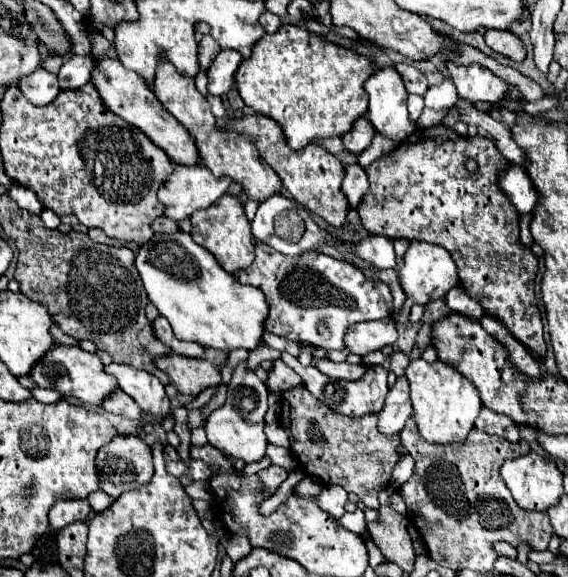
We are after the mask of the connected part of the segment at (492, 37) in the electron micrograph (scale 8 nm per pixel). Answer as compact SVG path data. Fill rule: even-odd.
M486 30L484 38L486 38L486 44L494 52L498 52L502 56L508 56L508 58L512 58L516 62L526 58L526 46L524 46L524 42L516 34L508 32L508 30Z

